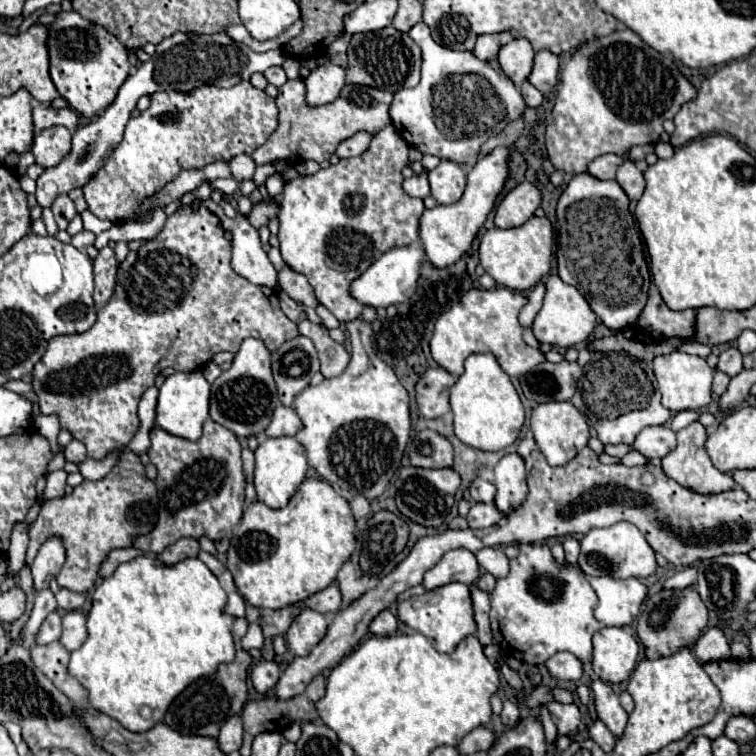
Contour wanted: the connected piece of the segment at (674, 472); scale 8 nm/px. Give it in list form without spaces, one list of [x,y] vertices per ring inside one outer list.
[[[693,422],[687,428],[679,430],[677,432],[677,448],[663,458],[665,474],[669,478],[673,478],[675,482],[679,482],[681,486],[691,488],[701,494],[719,494],[719,492],[735,488],[735,480],[729,474],[725,474],[713,466],[713,462],[705,450],[705,442],[707,442],[707,430],[703,428],[701,422]]]

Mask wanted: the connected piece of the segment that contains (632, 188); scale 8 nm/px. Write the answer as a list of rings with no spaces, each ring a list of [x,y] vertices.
[[[625,160],[623,166],[619,166],[619,170],[617,170],[617,182],[627,192],[629,200],[639,200],[643,190],[645,190],[643,172],[631,160]]]

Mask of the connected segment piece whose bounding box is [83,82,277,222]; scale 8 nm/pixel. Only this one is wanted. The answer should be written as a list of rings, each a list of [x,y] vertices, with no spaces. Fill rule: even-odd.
[[[239,82],[231,88],[201,86],[191,92],[157,92],[151,96],[151,106],[129,120],[123,142],[105,166],[83,186],[87,206],[101,220],[137,220],[141,204],[181,170],[199,170],[217,160],[229,162],[237,154],[251,154],[275,130],[275,100],[251,82]]]

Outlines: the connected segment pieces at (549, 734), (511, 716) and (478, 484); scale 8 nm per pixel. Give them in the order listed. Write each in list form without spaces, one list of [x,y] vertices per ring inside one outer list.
[[[541,707],[540,717],[544,727],[547,743],[554,743],[557,737],[557,728],[552,721],[551,715],[546,707]]]
[[[503,702],[503,712],[501,712],[501,722],[505,726],[515,726],[519,722],[519,708],[513,702]]]
[[[473,480],[469,492],[471,492],[471,498],[475,502],[493,504],[493,500],[495,500],[495,486],[491,482],[487,482],[487,480]]]

